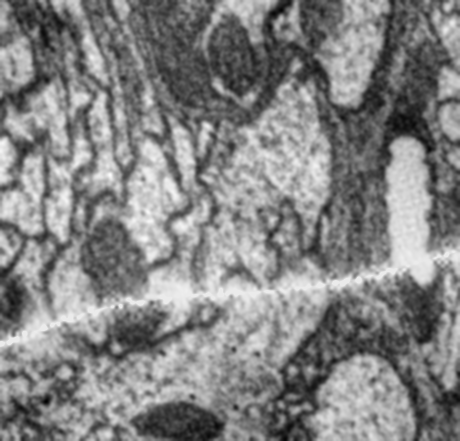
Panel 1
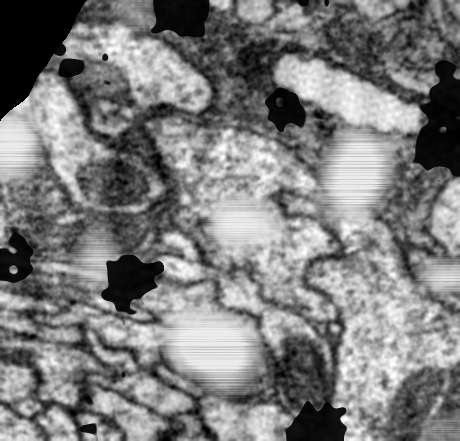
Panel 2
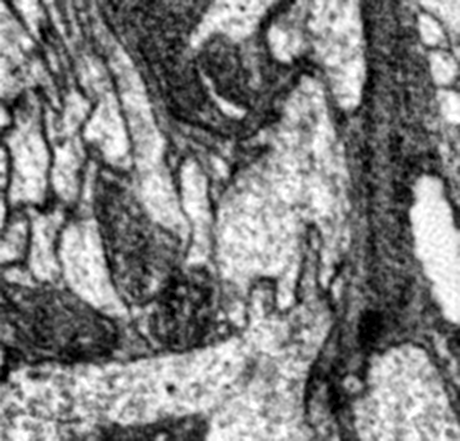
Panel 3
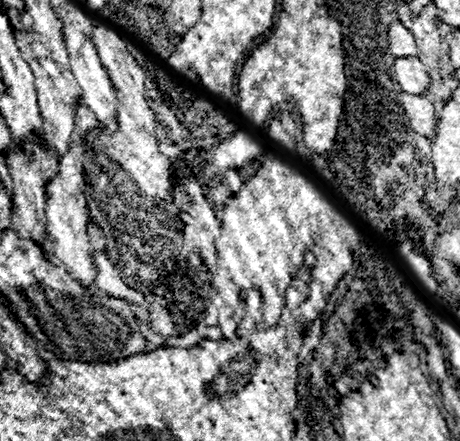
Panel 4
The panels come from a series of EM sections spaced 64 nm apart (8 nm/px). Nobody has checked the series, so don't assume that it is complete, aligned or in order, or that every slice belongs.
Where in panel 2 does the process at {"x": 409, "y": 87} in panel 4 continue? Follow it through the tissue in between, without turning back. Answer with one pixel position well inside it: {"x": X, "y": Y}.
{"x": 252, "y": 7}

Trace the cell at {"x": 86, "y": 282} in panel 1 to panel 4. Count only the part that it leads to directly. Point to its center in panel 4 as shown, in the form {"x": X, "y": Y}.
{"x": 67, "y": 212}

